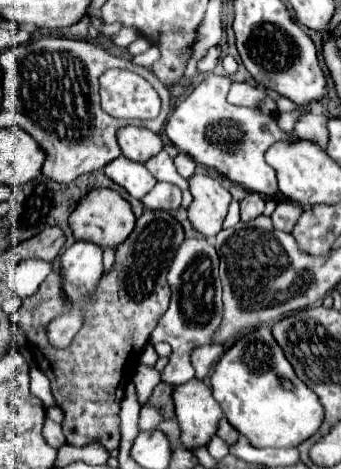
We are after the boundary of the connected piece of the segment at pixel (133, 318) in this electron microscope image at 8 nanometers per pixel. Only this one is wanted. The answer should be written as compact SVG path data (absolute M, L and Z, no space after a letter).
M145 210L137 218L131 236L117 248L115 266L101 278L95 294L97 300L87 310L85 324L69 348L57 350L45 336L45 326L49 326L49 322L67 308L61 274L51 272L39 290L23 300L17 314L27 334L27 348L35 354L33 364L51 380L51 392L57 406L65 412L63 434L71 446L85 446L93 440L101 440L107 452L119 448L119 408L125 386L133 378L139 354L145 348L149 334L169 306L171 292L167 272L183 240L183 226L169 212Z

